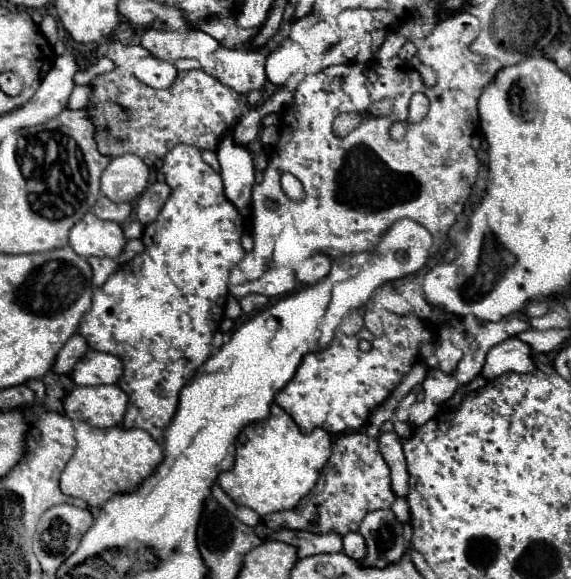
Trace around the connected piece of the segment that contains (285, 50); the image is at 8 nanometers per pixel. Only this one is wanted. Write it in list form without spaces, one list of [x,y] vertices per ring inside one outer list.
[[[284,37],[284,41],[266,57],[266,77],[272,85],[286,87],[292,73],[298,71],[304,71],[304,51],[294,39]]]

